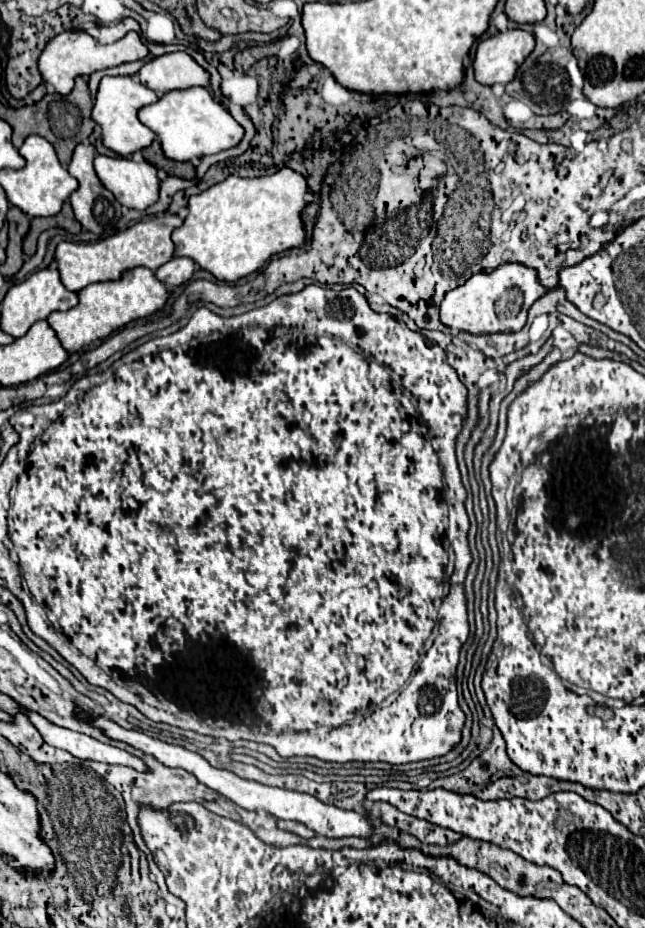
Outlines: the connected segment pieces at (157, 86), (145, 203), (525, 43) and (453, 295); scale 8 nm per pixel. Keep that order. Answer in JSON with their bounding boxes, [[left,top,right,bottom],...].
[[138,51,210,95],[94,155,160,211],[474,29,534,85],[440,265,544,335]]

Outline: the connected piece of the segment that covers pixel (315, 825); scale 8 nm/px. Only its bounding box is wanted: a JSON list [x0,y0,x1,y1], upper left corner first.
[76,705,372,837]

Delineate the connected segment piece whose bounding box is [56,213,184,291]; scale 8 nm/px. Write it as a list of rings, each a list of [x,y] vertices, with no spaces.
[[[162,213],[150,221],[138,221],[132,227],[96,243],[62,241],[56,247],[56,261],[64,287],[70,291],[82,291],[84,287],[98,281],[118,281],[124,271],[130,271],[134,267],[148,267],[156,271],[158,267],[174,259],[174,243],[170,235],[182,223],[184,221],[178,215]]]

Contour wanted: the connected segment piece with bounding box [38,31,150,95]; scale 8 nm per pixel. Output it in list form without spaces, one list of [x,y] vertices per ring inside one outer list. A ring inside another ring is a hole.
[[[64,31],[60,35],[56,35],[46,49],[40,55],[38,61],[38,69],[44,77],[44,81],[48,85],[52,85],[56,89],[56,93],[60,95],[68,95],[74,87],[74,79],[78,75],[90,75],[94,71],[100,69],[108,69],[108,67],[116,67],[120,63],[128,63],[128,61],[138,61],[138,59],[146,59],[148,57],[148,47],[142,43],[140,35],[130,31],[128,35],[124,35],[122,39],[110,43],[110,45],[102,45],[98,43],[92,35],[88,35],[86,31]]]

